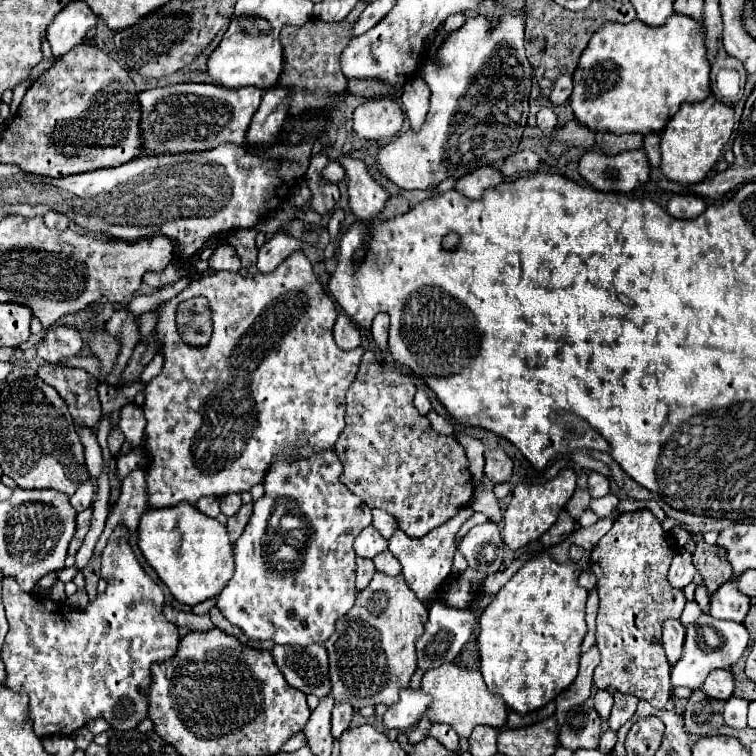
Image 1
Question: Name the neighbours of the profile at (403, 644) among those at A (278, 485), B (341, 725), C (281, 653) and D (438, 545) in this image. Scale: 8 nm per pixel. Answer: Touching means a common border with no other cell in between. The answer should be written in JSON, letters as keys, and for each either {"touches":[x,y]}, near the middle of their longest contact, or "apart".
{"A":{"touches":[341,617]},"B":{"touches":[348,703]},"C":{"touches":[328,668]},"D":{"touches":[412,590]}}

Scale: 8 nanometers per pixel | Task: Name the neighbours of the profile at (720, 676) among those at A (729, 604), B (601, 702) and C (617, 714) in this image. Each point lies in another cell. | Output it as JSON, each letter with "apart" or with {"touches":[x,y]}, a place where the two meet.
{"A":"apart","B":"apart","C":"apart"}

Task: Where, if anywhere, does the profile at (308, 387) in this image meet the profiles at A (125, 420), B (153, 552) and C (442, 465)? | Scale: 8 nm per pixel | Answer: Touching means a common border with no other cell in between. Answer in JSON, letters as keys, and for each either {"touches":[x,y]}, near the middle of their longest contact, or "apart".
{"A":{"touches":[144,426]},"B":{"touches":[172,506]},"C":{"touches":[345,400]}}

